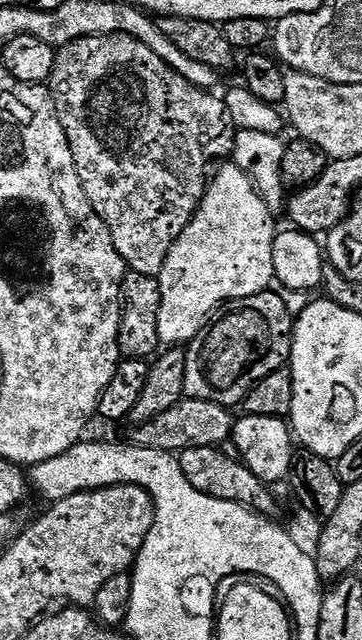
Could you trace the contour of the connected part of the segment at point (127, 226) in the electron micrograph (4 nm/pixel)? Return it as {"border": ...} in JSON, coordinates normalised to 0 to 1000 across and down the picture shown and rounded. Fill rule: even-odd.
{"border":[[[260,53],[249,59],[215,59],[157,80],[144,123],[146,133],[160,133],[160,141],[155,139],[160,186],[182,208],[204,253],[215,258],[215,272],[227,277],[227,289],[238,292],[238,306],[249,311],[249,320],[282,339],[293,355],[304,359],[320,394],[354,411],[356,420],[417,431],[445,428],[472,381],[492,373],[503,359],[536,339],[547,317],[555,316],[558,305],[569,302],[575,289],[569,234],[580,234],[591,228],[588,219],[569,211],[569,197],[575,202],[591,203],[630,184],[627,173],[608,164],[605,155],[599,159],[575,142],[544,141],[519,123],[500,122],[436,84],[445,83],[436,83],[428,73],[403,70],[367,53]]]}

